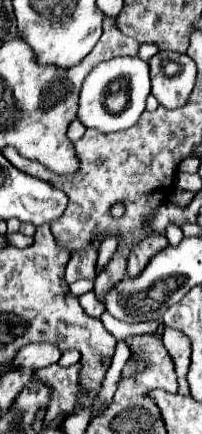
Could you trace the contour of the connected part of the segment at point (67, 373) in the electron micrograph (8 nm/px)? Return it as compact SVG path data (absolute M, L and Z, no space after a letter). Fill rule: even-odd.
M52 364L48 368L34 370L36 378L42 380L52 390L50 404L48 404L50 418L54 418L54 414L76 412L76 396L82 392L78 384L78 372L80 372L80 364L74 364L70 368Z

